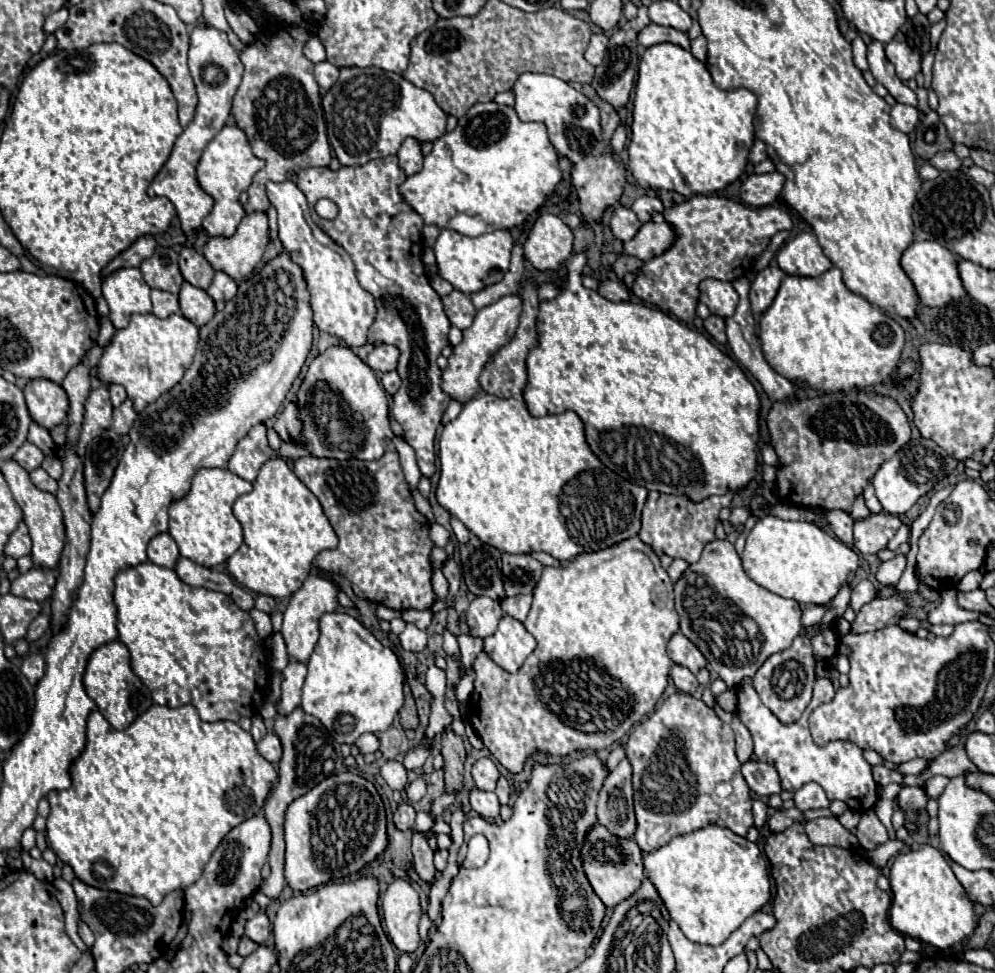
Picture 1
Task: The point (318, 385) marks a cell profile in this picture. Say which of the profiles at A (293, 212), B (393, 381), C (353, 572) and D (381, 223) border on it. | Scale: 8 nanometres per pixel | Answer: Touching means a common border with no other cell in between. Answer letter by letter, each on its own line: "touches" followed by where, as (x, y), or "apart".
A: touches (347, 346)
B: touches (384, 388)
C: touches (351, 458)
D: touches (390, 406)

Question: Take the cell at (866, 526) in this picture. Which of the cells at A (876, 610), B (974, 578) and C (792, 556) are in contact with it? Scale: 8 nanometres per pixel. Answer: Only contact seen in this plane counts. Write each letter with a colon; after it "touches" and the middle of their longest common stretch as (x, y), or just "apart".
A: apart
B: apart
C: touches (854, 550)

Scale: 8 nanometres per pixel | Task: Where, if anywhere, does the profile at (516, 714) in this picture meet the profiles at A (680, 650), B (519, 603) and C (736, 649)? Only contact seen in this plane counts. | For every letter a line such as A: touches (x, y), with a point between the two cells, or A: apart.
A: touches (666, 648)
B: touches (530, 607)
C: touches (675, 609)

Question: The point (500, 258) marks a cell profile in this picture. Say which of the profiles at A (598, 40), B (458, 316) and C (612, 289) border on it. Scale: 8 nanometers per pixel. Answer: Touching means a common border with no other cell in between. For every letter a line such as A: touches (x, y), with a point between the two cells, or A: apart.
A: apart
B: touches (461, 291)
C: apart

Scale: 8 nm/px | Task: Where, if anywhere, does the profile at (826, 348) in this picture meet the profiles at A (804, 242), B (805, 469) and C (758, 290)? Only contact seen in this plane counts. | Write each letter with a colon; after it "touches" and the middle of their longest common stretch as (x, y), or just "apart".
A: touches (809, 276)
B: touches (843, 390)
C: touches (774, 296)

